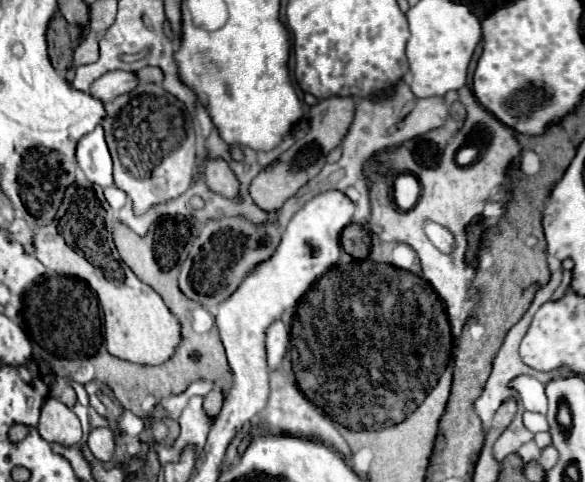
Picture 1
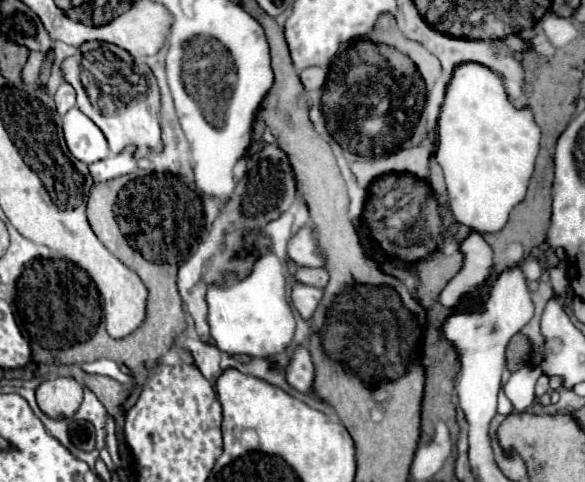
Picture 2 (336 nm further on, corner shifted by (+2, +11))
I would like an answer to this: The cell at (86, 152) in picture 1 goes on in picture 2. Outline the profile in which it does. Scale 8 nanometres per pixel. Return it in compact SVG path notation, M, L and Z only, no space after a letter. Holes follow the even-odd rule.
M71 108L63 116L63 136L69 152L85 164L93 164L111 154L103 132L79 108Z

